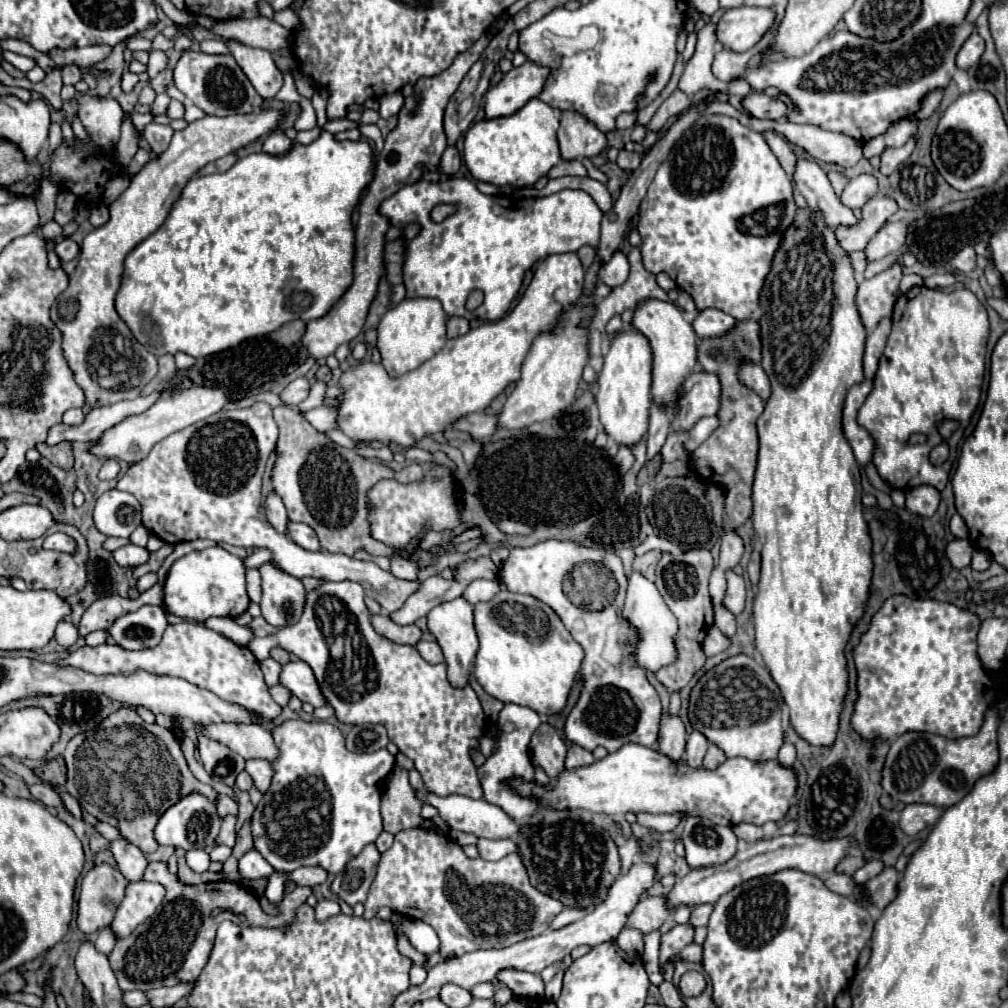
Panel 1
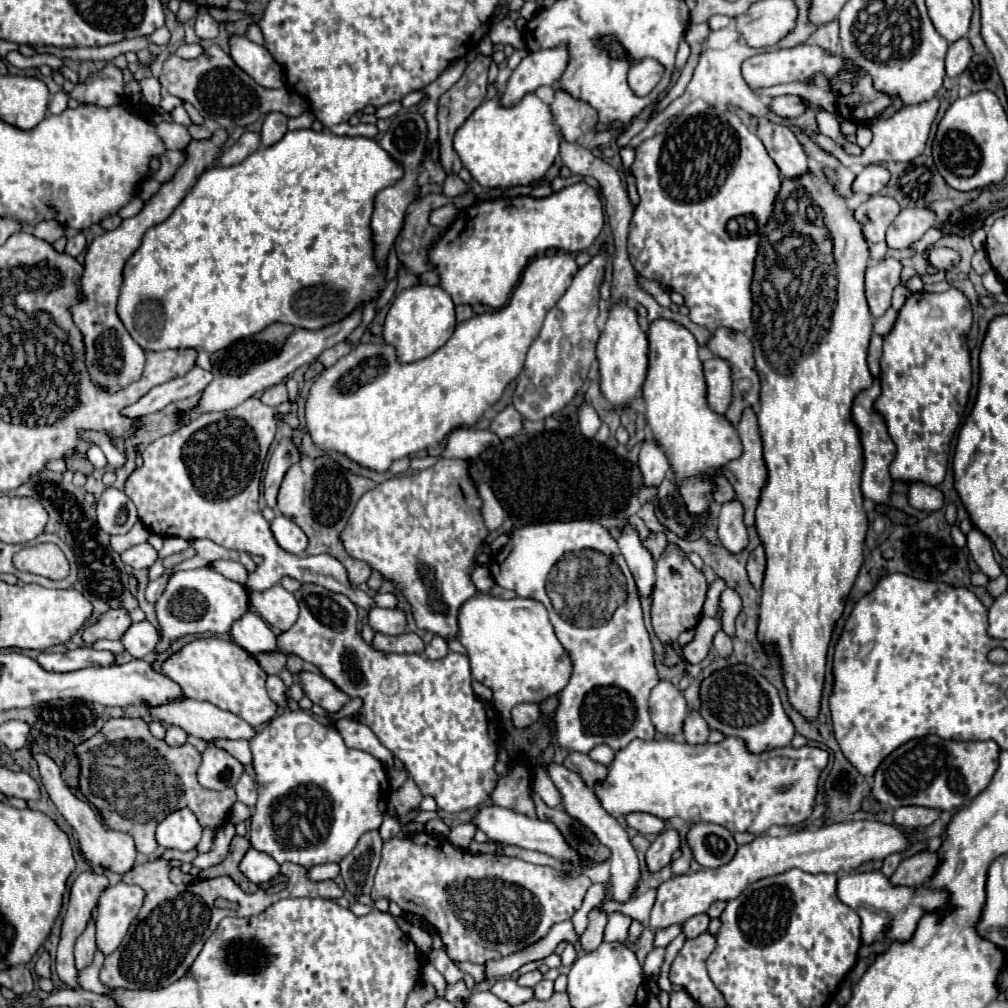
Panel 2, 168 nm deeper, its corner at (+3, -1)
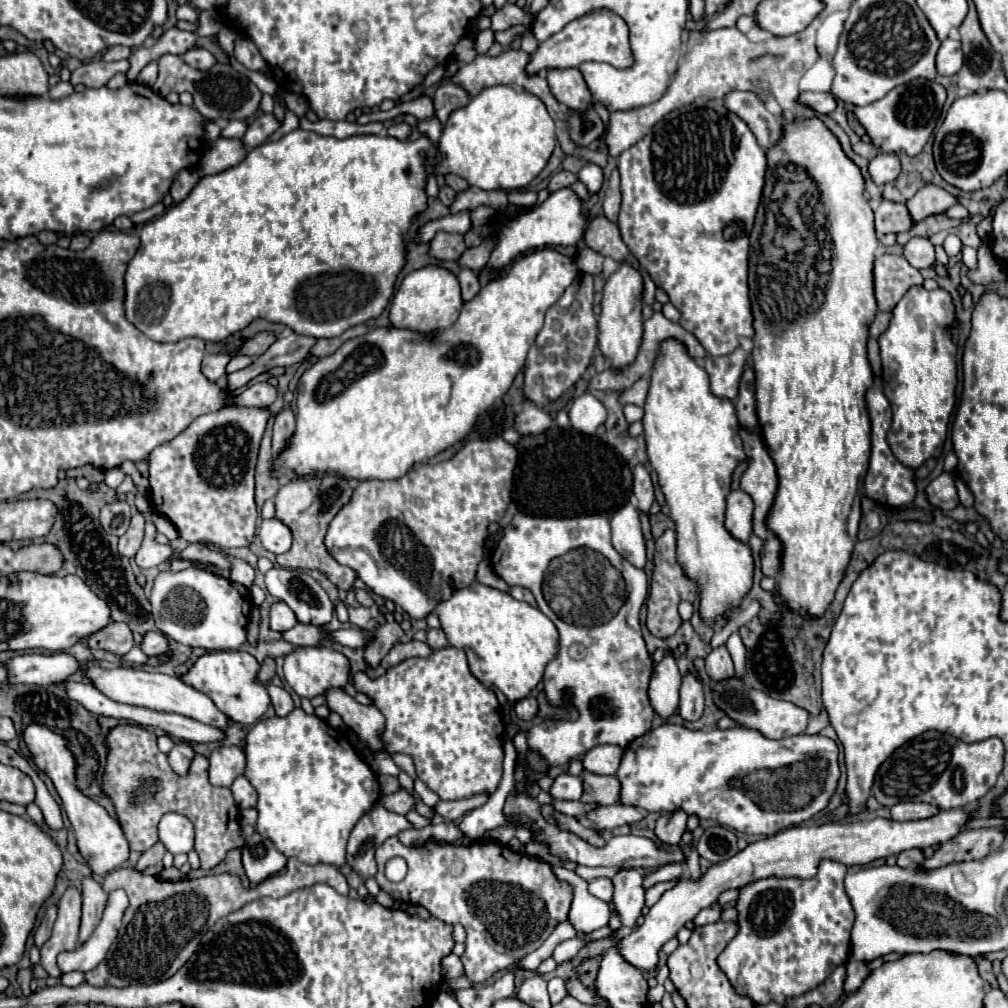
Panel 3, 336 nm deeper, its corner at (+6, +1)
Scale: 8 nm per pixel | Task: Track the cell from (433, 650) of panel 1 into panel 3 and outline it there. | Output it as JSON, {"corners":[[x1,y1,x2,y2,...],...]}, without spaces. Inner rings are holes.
{"corners":[[430,629,428,631,428,645,430,645,430,649,442,649,442,647,446,647,448,639,446,639,444,631,442,629]]}

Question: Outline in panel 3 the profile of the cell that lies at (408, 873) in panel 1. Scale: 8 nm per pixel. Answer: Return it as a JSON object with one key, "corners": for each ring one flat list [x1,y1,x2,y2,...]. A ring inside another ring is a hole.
{"corners":[[390,837,376,849,374,857,378,863,376,881,396,901,422,905,446,923,464,925,468,937,462,963,466,977,474,985,488,981,498,971,518,965,522,957,548,939,558,923,568,919,572,887,558,881,548,863,514,853,506,845,442,845,430,841,424,847,406,847,396,837],[392,857,404,857,408,863,408,875,400,883,392,883,384,875,384,865],[496,945,506,951,496,951],[510,951,514,959,506,959]]}

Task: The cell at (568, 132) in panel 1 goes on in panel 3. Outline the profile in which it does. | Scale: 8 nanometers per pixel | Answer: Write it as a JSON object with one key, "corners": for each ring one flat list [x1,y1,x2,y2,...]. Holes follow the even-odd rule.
{"corners":[[576,67,568,69,546,69,548,85,552,95,570,109,586,111,592,105,592,95]]}

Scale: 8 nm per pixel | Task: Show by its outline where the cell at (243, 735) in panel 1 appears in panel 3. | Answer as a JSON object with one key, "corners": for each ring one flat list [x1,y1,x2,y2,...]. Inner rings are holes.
{"corners":[[100,665,84,669,84,677,98,691,102,691,106,697,110,697,112,701,138,705,138,707,146,707,146,709,154,709,154,711,178,713,178,715,196,719,200,723,206,723,206,725,212,725,212,727,218,727,218,729,228,727,228,717,222,711,218,711,214,701,208,695,204,695,202,691,186,685,178,677,170,677,170,675,162,675,162,673,148,673,148,671,142,671,142,669,134,669,134,667,106,669,106,667,100,667]]}

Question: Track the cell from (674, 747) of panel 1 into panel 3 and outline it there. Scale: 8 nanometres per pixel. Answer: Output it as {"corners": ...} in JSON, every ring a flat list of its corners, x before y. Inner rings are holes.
{"corners":[[668,651,664,659,654,667,654,673,650,677,648,697,654,707,654,711,660,717,670,717,678,709,678,691,680,691,682,675,678,671,674,655]]}

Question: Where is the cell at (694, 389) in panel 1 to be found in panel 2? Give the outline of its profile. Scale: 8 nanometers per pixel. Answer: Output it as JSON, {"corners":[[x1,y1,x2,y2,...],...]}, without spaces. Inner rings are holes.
{"corners":[[707,359,703,363,709,407,723,415,731,403,731,369,723,359]]}

